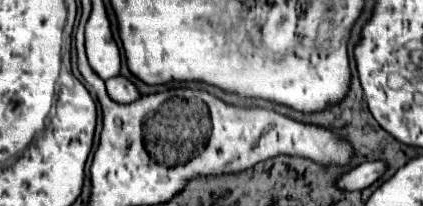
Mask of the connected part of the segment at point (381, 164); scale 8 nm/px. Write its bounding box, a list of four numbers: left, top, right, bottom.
[337,160,387,190]

